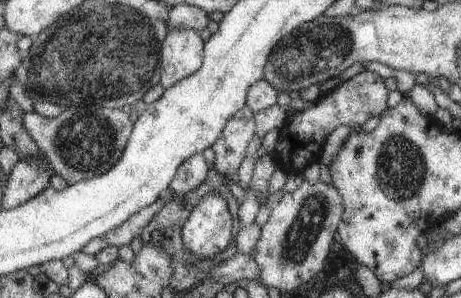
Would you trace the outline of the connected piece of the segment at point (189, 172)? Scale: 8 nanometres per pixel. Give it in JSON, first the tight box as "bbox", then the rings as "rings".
{"bbox":[168,152,211,195],"rings":[[[202,152],[192,155],[178,167],[168,189],[174,195],[189,193],[204,182],[211,168]]]}

